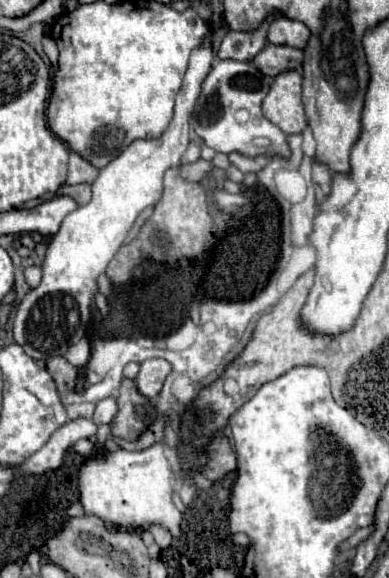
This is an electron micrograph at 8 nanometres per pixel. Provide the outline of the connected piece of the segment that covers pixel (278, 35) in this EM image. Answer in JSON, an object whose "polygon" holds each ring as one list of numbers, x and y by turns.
{"polygon":[[277,16,267,30,267,40,271,44,285,44,293,48,303,48,309,40,309,30,303,22,289,20,285,16]]}

